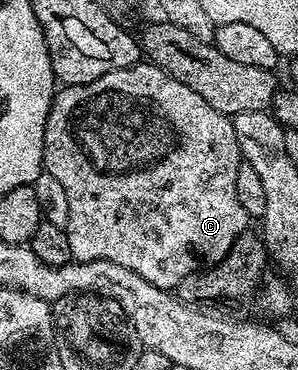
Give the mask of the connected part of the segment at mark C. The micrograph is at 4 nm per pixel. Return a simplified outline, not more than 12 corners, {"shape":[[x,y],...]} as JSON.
{"shape":[[158,65],[56,90],[73,261],[160,289],[247,214],[232,120]]}

